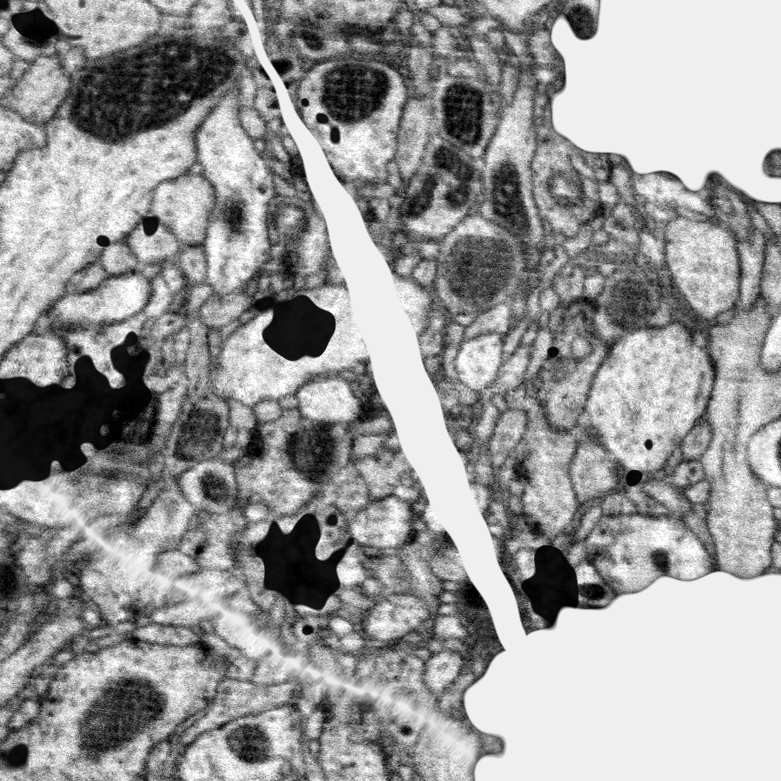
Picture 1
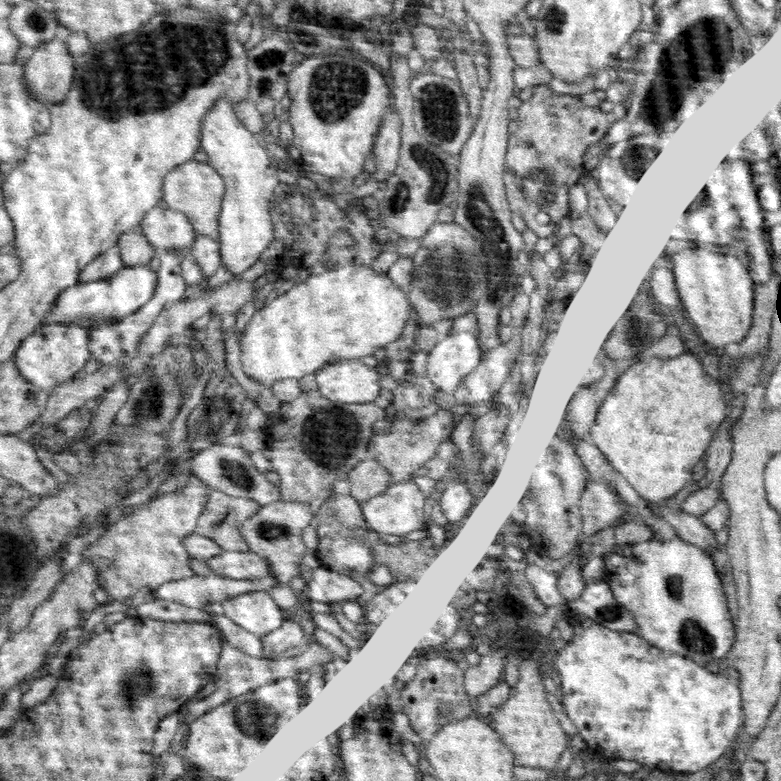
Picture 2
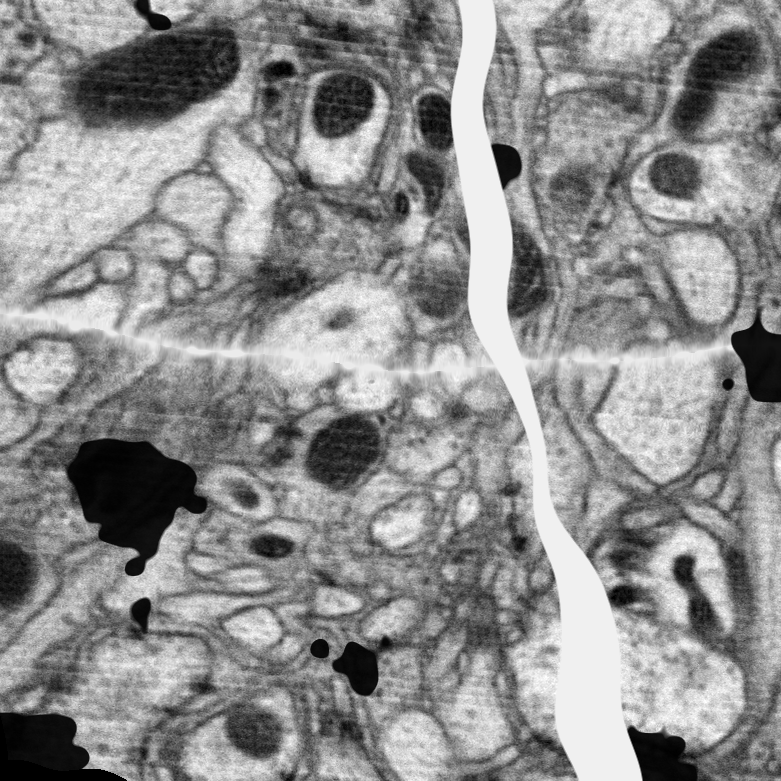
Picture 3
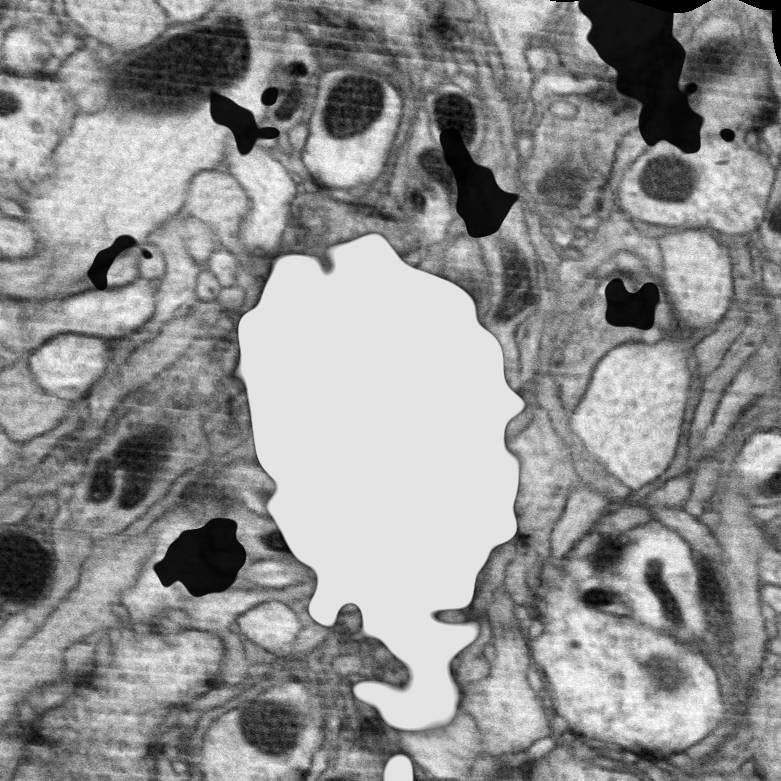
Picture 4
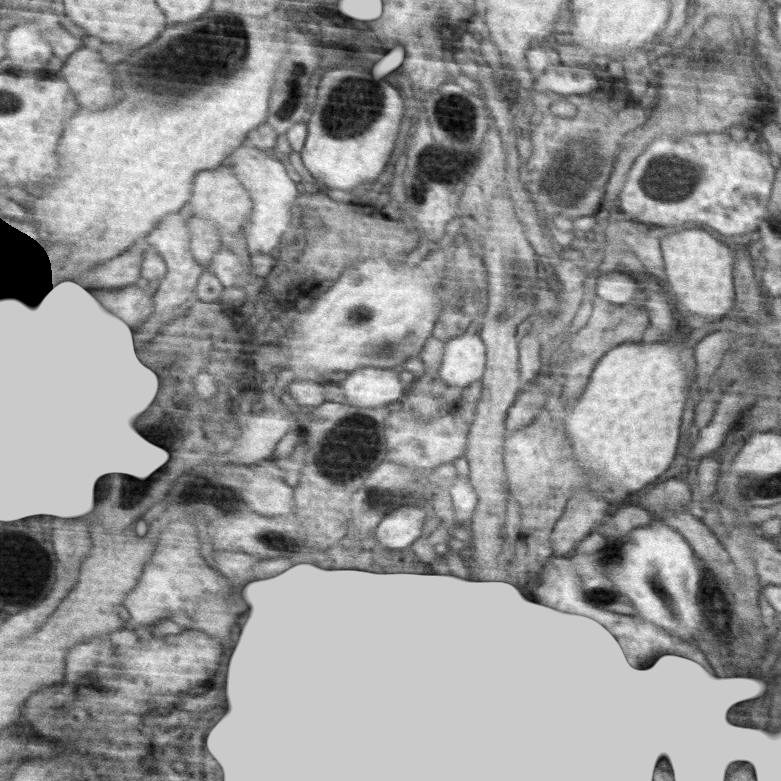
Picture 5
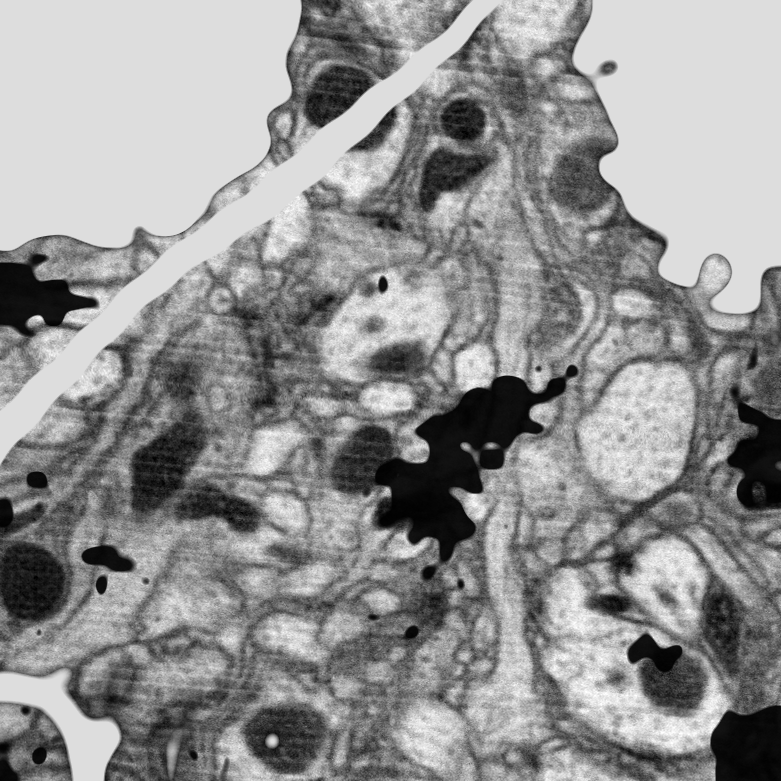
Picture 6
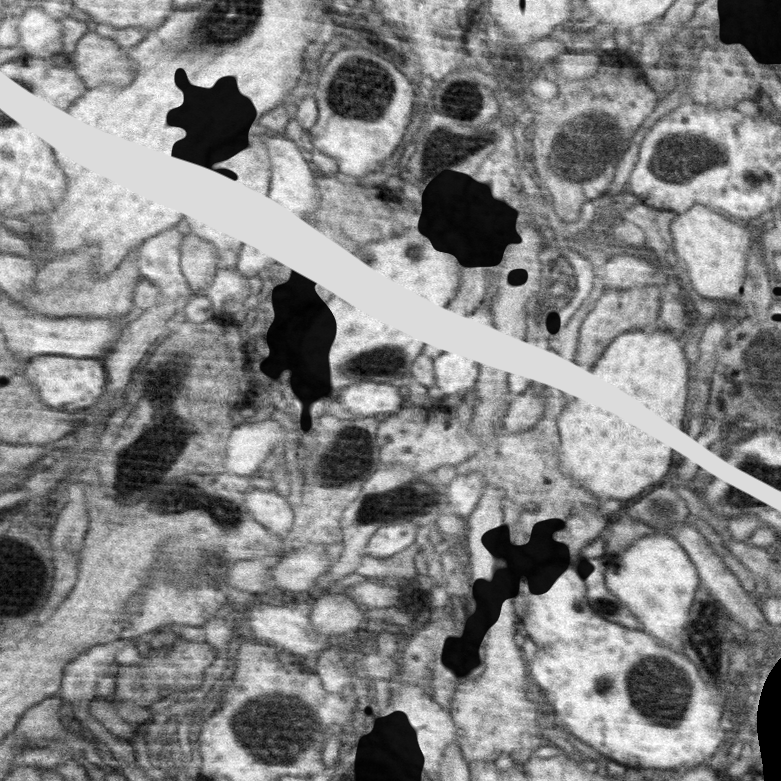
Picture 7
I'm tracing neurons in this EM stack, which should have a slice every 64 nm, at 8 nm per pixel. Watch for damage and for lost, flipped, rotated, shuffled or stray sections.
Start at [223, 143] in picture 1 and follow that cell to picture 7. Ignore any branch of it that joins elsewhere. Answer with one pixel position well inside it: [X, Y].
[294, 196]

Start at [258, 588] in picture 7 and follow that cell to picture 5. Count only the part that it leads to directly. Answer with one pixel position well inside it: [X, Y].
[238, 566]

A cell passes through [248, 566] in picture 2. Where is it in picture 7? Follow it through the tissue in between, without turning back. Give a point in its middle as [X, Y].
[300, 570]

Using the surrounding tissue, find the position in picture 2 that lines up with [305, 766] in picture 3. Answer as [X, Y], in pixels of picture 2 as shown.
[337, 772]

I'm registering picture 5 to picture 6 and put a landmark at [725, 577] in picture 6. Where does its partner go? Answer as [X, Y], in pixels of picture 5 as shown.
[717, 570]

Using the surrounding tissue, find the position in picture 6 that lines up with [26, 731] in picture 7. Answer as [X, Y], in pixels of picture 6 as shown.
[43, 731]

